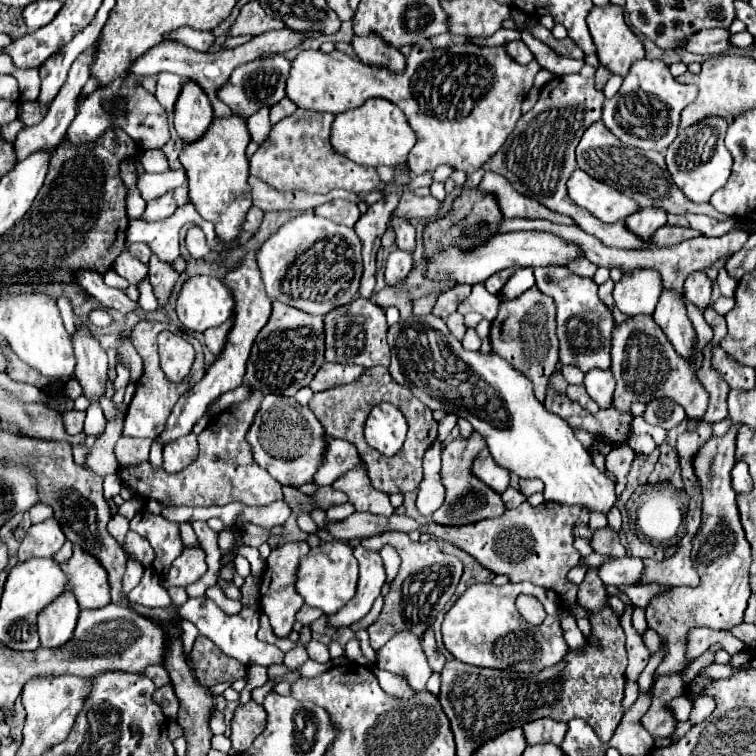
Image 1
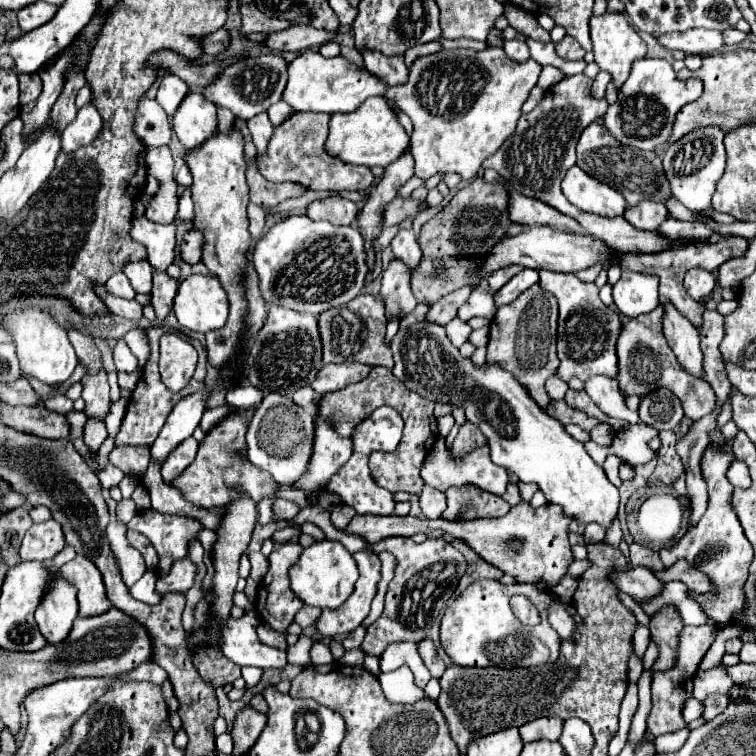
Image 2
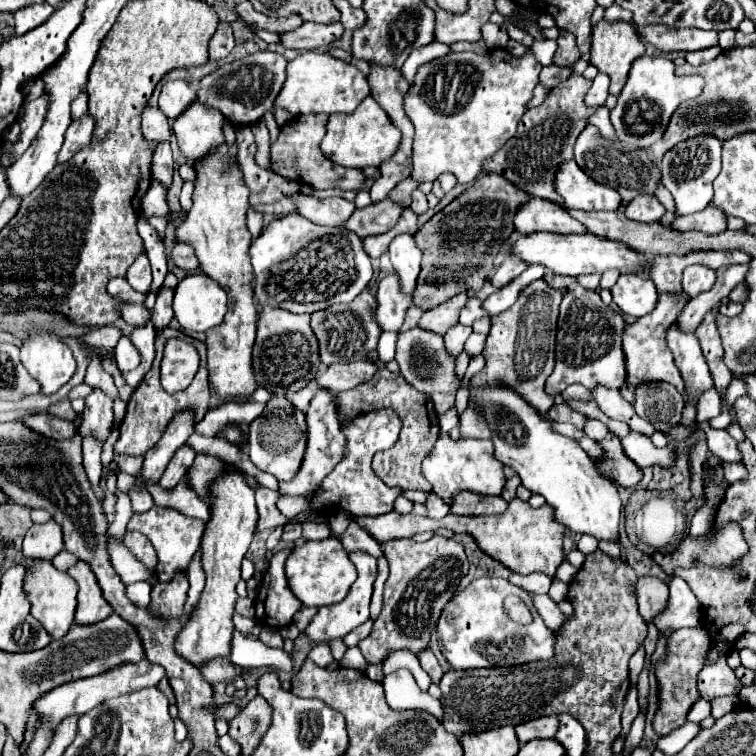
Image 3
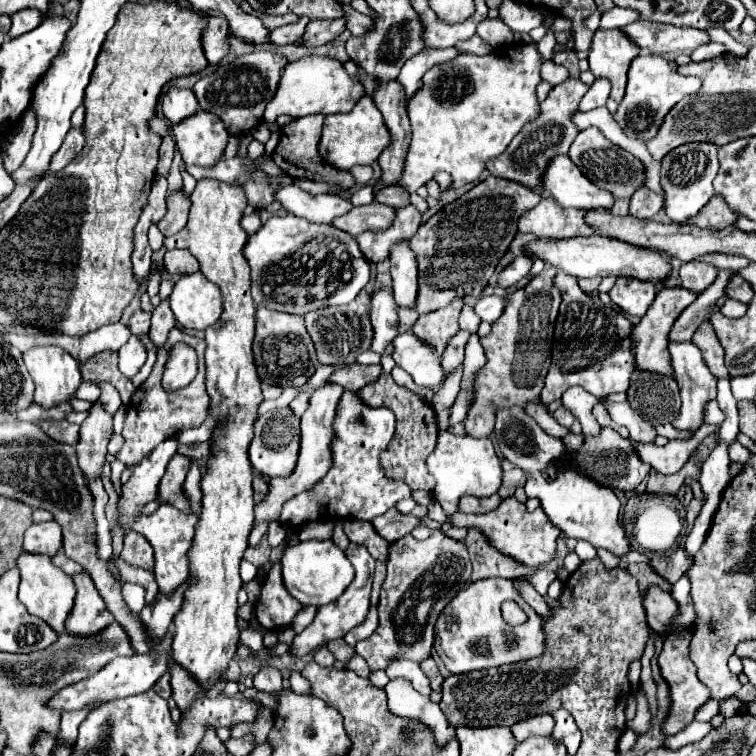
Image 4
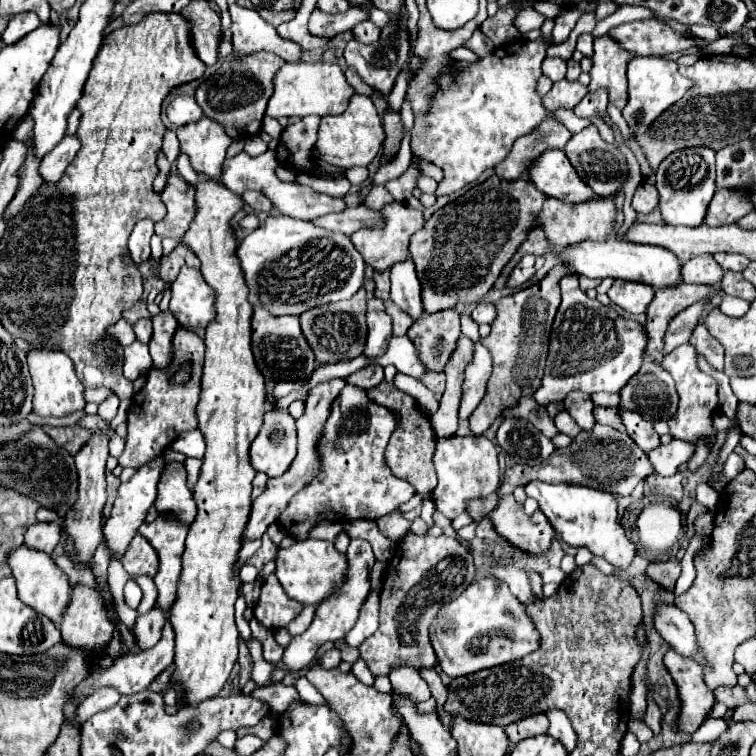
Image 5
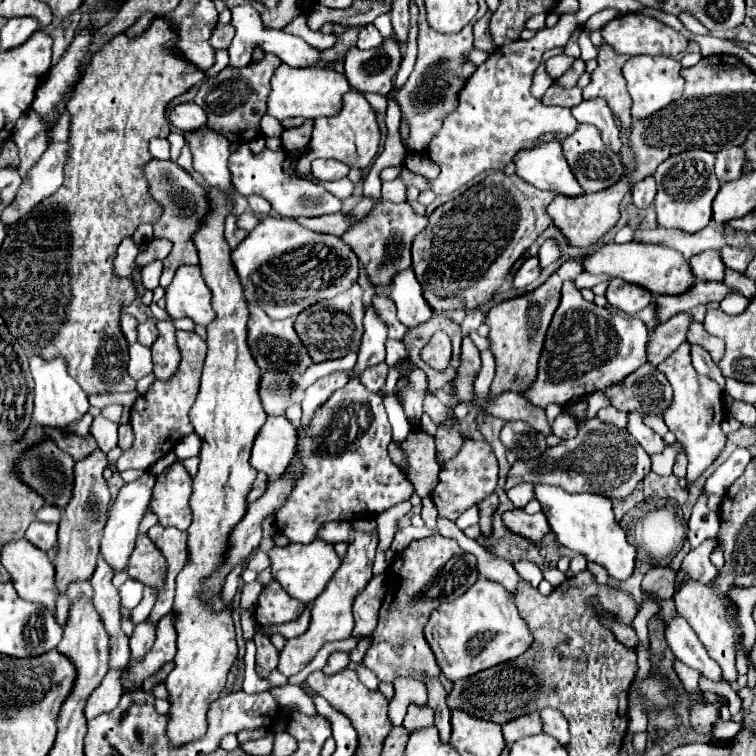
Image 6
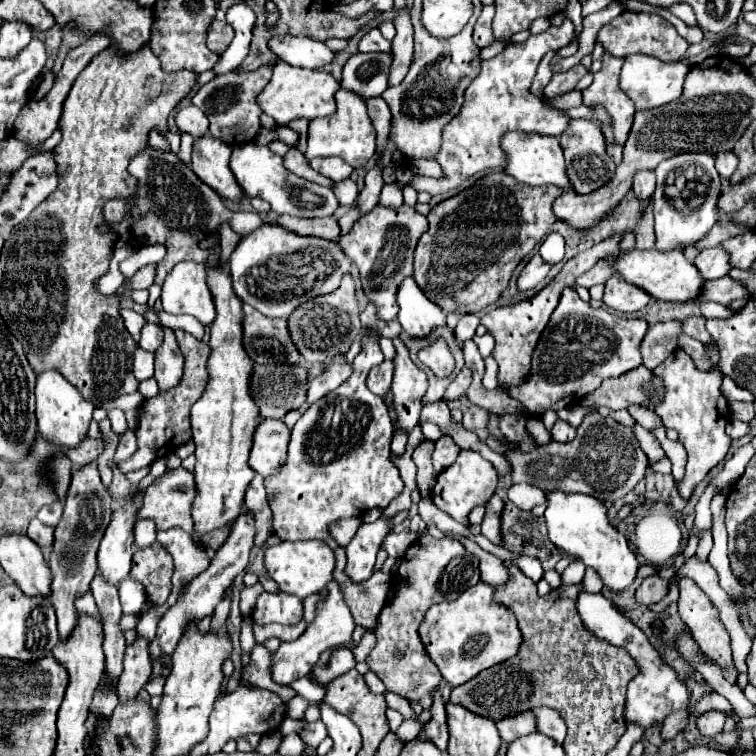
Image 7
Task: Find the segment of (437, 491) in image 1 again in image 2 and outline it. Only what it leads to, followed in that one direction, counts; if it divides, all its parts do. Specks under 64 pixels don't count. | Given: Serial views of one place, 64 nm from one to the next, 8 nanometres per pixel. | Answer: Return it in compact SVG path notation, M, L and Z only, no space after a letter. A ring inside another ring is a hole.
M424 484L422 492L420 492L420 508L422 508L422 514L428 519L438 519L442 510L446 509L446 496L444 492L436 492L436 488Z

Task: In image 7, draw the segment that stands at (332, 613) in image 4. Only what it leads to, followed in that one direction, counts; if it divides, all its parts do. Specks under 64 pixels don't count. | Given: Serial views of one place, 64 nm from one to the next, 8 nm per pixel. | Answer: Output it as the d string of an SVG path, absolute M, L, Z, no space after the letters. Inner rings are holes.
M376 520L372 524L362 524L354 534L352 542L346 546L346 568L344 572L352 582L364 582L372 576L374 560L382 538L386 536L390 524L386 520ZM328 586L326 594L320 598L320 602L316 606L316 616L314 616L312 624L306 628L306 632L300 638L292 640L292 642L282 642L278 652L272 656L272 678L278 684L286 684L288 686L296 678L308 676L312 666L318 662L318 656L326 648L350 642L350 636L352 636L354 628L356 628L356 624L352 620L350 608L348 608L348 604L344 600L342 588L340 586Z

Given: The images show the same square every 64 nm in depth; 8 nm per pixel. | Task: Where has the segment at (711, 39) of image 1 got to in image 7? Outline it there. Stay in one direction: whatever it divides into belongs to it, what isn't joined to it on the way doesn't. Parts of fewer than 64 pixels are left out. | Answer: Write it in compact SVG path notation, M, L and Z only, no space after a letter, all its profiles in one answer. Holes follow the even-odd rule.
M622 12L610 24L606 24L598 32L598 40L602 42L604 50L612 56L630 56L630 54L648 54L656 56L664 62L680 60L689 47L689 43L676 32L676 28L656 14L640 14L640 12Z

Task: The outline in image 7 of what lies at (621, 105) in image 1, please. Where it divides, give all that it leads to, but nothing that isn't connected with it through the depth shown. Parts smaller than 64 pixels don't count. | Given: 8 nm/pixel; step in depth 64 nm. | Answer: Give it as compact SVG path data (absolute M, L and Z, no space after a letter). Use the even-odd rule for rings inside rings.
M632 54L626 58L620 74L620 88L628 94L628 98L634 102L636 110L648 110L648 108L658 108L662 104L668 104L676 100L682 94L682 84L684 76L688 72L688 66L680 62L662 62L656 60L654 56L646 54Z

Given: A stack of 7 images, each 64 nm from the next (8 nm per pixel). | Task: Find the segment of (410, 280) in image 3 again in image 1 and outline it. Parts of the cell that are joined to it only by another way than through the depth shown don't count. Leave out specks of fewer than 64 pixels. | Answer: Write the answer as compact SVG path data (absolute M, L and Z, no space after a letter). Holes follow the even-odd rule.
M394 216L390 220L390 226L396 232L396 246L404 248L408 252L414 252L414 236L416 236L416 228L410 220L404 220L400 216Z

